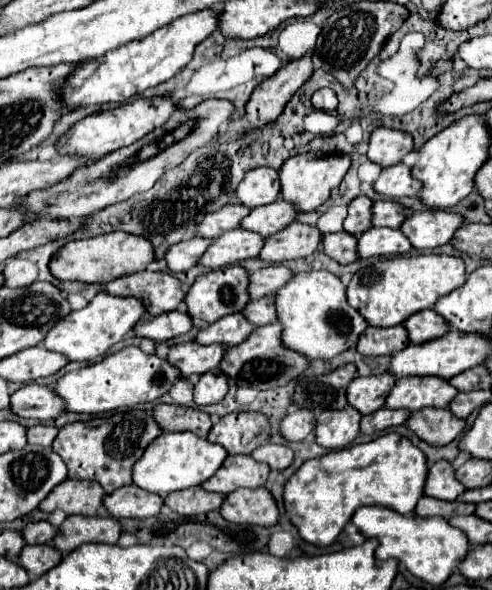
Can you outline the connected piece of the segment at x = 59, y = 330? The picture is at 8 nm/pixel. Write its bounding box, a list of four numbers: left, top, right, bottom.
[44,292,146,362]

